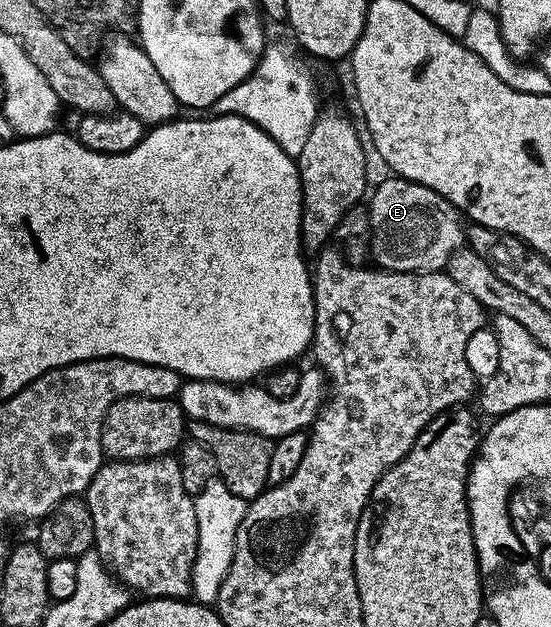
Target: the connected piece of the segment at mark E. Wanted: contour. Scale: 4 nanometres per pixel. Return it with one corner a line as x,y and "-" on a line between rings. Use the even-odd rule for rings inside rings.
390,175
387,181
380,182
375,189
373,186
368,197
368,208
370,210
369,256
374,257
373,264
377,268
391,273
437,273
445,270
448,259
457,249
463,248
463,214
455,209
451,201
420,183
407,181
405,177

